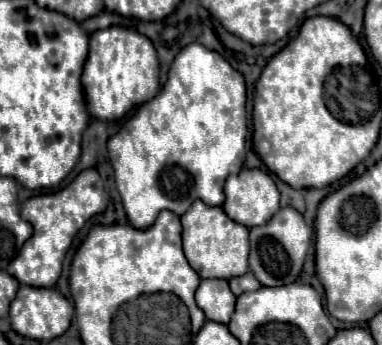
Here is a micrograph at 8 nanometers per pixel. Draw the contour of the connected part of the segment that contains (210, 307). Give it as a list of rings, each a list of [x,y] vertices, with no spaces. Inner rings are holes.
[[[201,280],[195,300],[199,308],[205,312],[207,320],[215,320],[221,324],[227,324],[231,318],[231,312],[235,310],[235,296],[229,290],[227,280]]]

